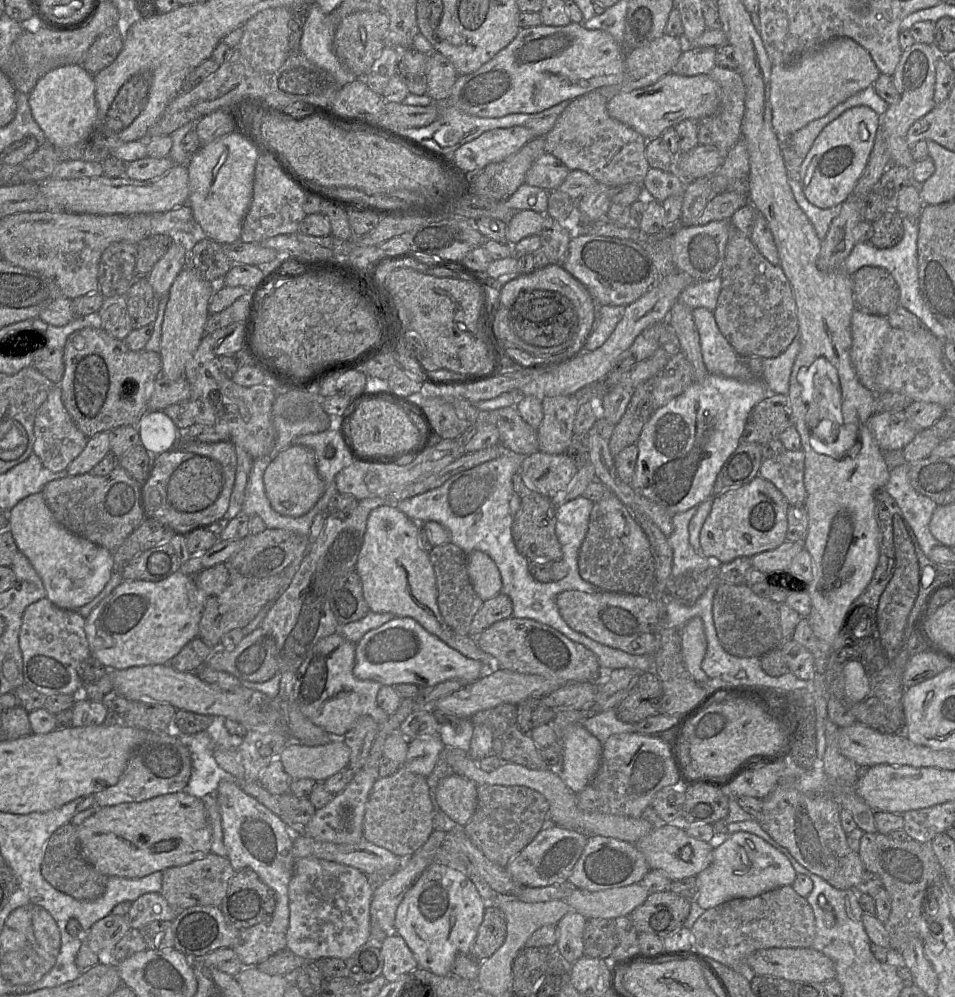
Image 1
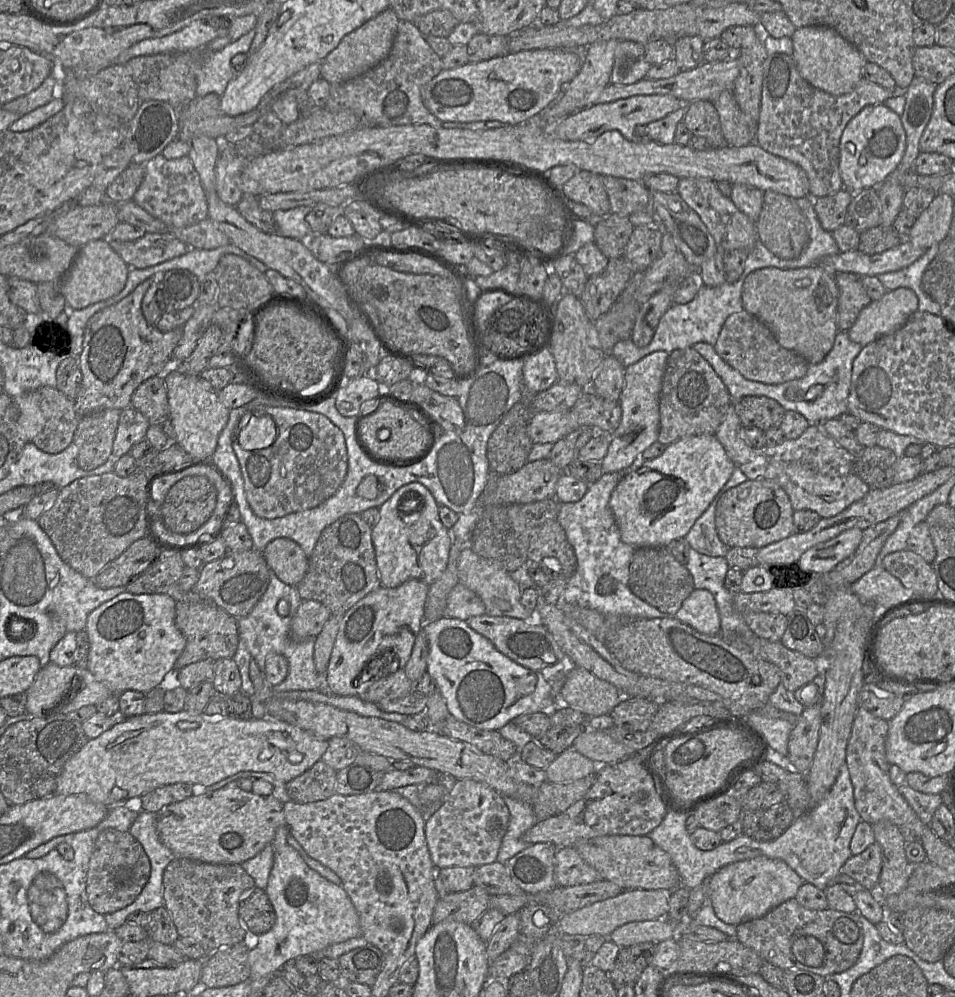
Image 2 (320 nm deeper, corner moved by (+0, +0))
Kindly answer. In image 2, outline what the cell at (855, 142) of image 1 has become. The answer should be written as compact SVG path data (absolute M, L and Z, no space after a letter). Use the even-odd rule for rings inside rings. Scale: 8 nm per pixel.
M884 104L867 105L846 125L840 138L839 172L843 189L852 194L879 186L900 163L906 148L901 116Z

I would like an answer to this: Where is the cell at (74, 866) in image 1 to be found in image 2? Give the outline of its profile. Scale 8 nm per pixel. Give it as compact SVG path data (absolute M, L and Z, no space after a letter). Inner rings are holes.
M113 828L102 830L95 841L87 871L86 892L91 908L103 915L125 908L141 893L150 873L150 859L141 843L129 831Z

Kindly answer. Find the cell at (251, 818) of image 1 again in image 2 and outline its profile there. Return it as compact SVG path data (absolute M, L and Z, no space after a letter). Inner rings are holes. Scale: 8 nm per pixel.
M289 844L274 852L273 866L264 890L276 914L272 928L249 939L248 963L251 980L278 973L288 961L361 936L358 912L342 886L311 869Z

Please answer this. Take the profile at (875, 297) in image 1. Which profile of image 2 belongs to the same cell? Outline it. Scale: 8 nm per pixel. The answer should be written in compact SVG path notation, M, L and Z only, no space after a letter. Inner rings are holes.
M855 273L835 274L839 288L837 327L841 331L848 331L861 310L872 301L862 284L861 277Z

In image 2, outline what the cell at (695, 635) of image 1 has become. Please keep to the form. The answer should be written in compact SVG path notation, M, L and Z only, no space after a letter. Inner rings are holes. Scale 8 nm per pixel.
M694 588L683 601L674 617L699 633L706 635L720 634L720 613L714 596L709 590Z

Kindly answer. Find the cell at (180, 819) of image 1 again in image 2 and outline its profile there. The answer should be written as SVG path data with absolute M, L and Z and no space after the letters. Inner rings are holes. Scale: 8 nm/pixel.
M241 778L226 786L164 806L159 812L157 832L176 858L212 864L241 864L271 844L276 830L286 825L285 803L272 793L272 786L260 779Z

